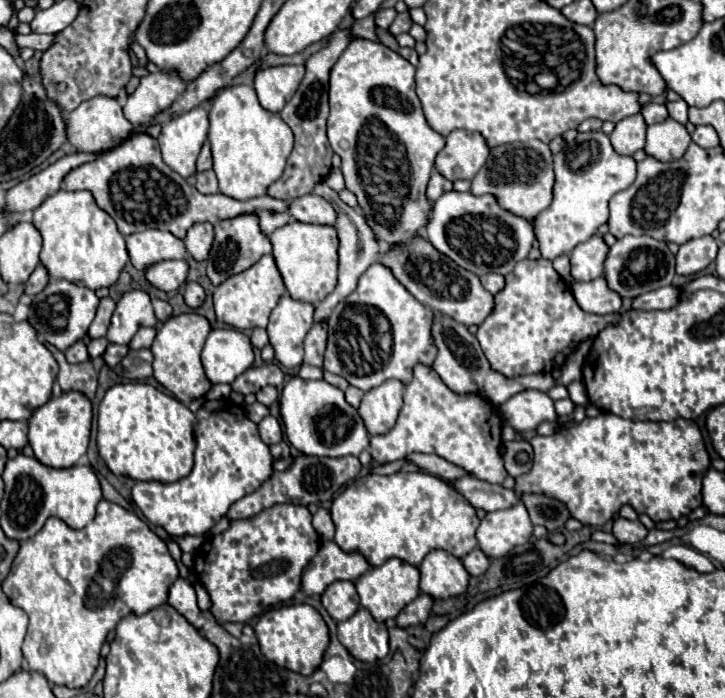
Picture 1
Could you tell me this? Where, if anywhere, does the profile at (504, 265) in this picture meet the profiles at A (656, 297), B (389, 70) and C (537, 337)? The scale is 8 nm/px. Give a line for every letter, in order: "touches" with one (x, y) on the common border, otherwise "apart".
A: apart
B: touches (427, 216)
C: touches (515, 265)

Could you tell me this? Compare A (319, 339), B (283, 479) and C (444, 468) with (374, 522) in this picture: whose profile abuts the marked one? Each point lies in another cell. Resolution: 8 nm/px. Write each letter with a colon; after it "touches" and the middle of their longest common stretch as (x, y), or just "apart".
A: apart
B: touches (344, 485)
C: touches (436, 475)

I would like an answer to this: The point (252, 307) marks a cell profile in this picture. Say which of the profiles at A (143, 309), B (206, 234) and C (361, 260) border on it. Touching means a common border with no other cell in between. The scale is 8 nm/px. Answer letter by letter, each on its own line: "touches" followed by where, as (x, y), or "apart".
A: apart
B: apart
C: apart

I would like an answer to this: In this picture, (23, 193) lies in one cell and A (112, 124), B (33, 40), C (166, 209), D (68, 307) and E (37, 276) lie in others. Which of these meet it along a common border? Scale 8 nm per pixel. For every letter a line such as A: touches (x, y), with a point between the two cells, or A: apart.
A: touches (88, 153)
B: apart
C: touches (77, 166)
D: apart
E: apart

